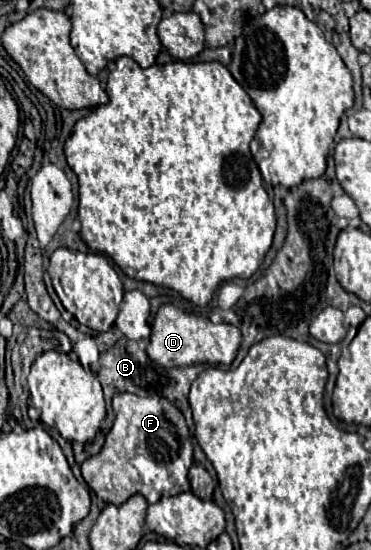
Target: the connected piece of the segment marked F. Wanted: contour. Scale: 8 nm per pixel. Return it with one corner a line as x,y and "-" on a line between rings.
133,393
113,395
115,423
105,437
103,449
85,459
81,465
83,479
105,503
121,505
131,495
141,493
147,503
155,503
165,491
179,495
189,491
189,457
193,455
193,443
189,449
189,429
183,413
161,395
139,397

